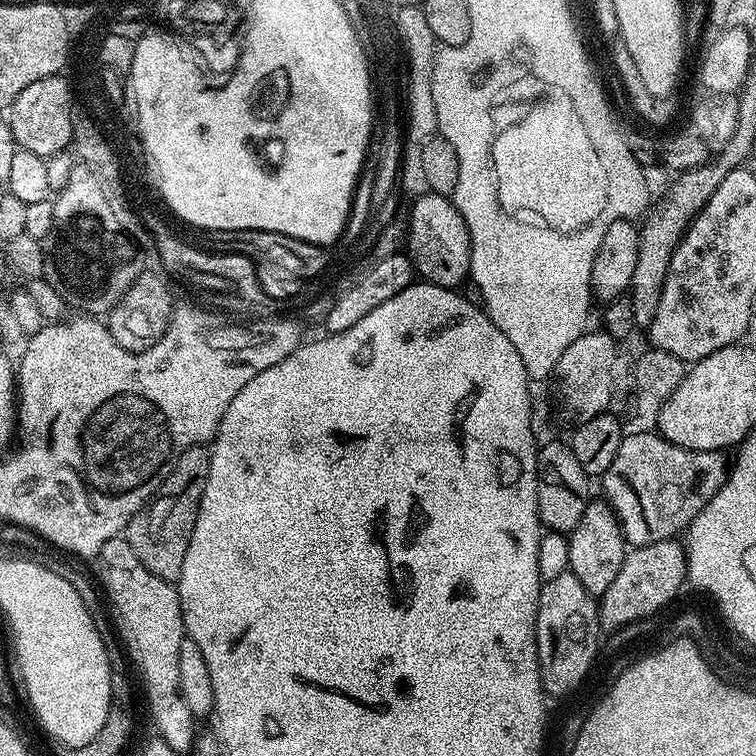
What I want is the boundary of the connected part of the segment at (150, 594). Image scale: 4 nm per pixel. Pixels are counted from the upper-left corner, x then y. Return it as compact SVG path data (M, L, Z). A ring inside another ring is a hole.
M123 535L110 538L110 542L102 546L98 563L99 587L110 605L114 624L120 627L120 636L124 639L129 654L140 663L140 680L144 683L148 716L156 727L155 735L164 740L170 750L178 754L191 753L198 739L198 731L196 732L196 720L192 717L192 708L184 697L186 676L178 666L186 633L177 585L171 580L158 578L158 574L150 574L150 570L142 566L138 554L134 554L134 546L130 546Z

